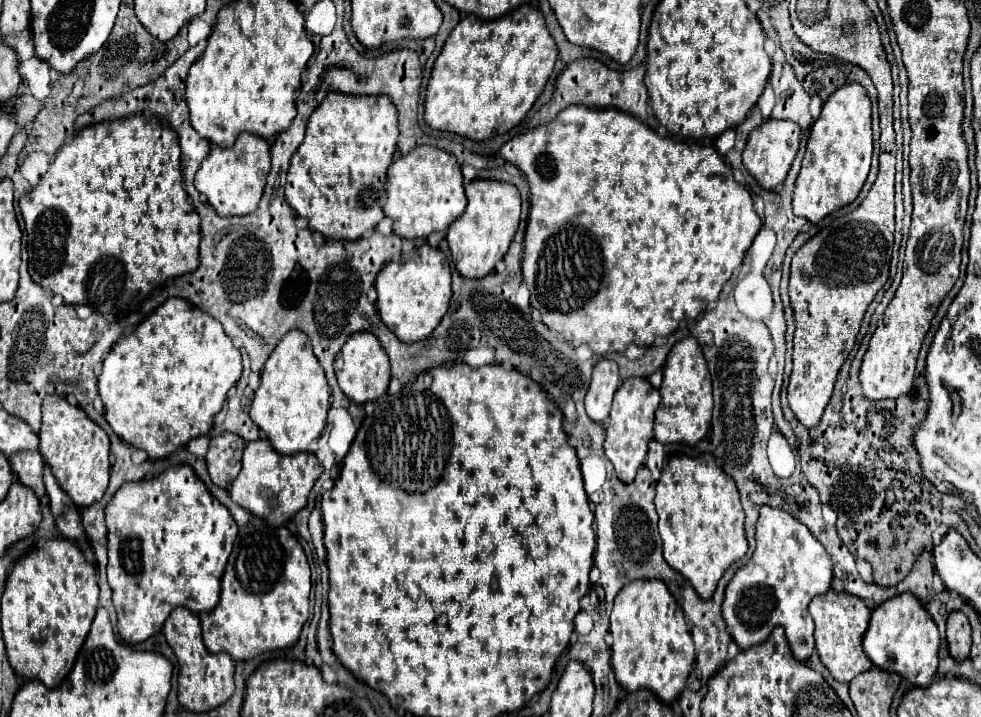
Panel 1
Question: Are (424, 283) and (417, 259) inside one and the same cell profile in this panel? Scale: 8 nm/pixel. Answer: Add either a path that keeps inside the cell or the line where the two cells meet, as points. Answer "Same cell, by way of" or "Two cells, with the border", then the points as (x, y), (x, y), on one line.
Same cell, by way of (423, 271)

